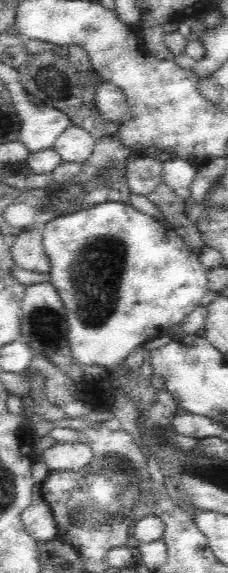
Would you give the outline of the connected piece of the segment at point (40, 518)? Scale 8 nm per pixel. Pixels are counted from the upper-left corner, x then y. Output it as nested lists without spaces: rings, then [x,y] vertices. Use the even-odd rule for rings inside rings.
[[[34,497],[22,512],[22,523],[36,541],[50,541],[56,537],[56,520],[49,503],[42,497]]]

